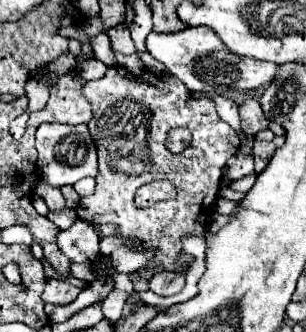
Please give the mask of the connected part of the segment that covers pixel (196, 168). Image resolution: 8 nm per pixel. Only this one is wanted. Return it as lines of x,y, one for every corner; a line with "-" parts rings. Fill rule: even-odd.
113,66
107,68
103,78
87,82
83,94
93,106
89,132
97,142
99,174
95,176
95,192
81,198
77,206
79,218
89,224
115,224
115,236
141,242
133,250
153,250
155,258
143,266
145,270
187,272
189,264
179,258
185,254
183,238
205,236
207,216
221,188
223,168
239,152
237,132
217,116
213,98
193,98
181,80
167,74
159,76
143,70
141,76
129,76
125,68
-
173,126
185,126
193,132
191,146
181,154
173,154
165,146
167,132
-
153,180
169,180
177,188
177,196
150,208
137,208
137,188

